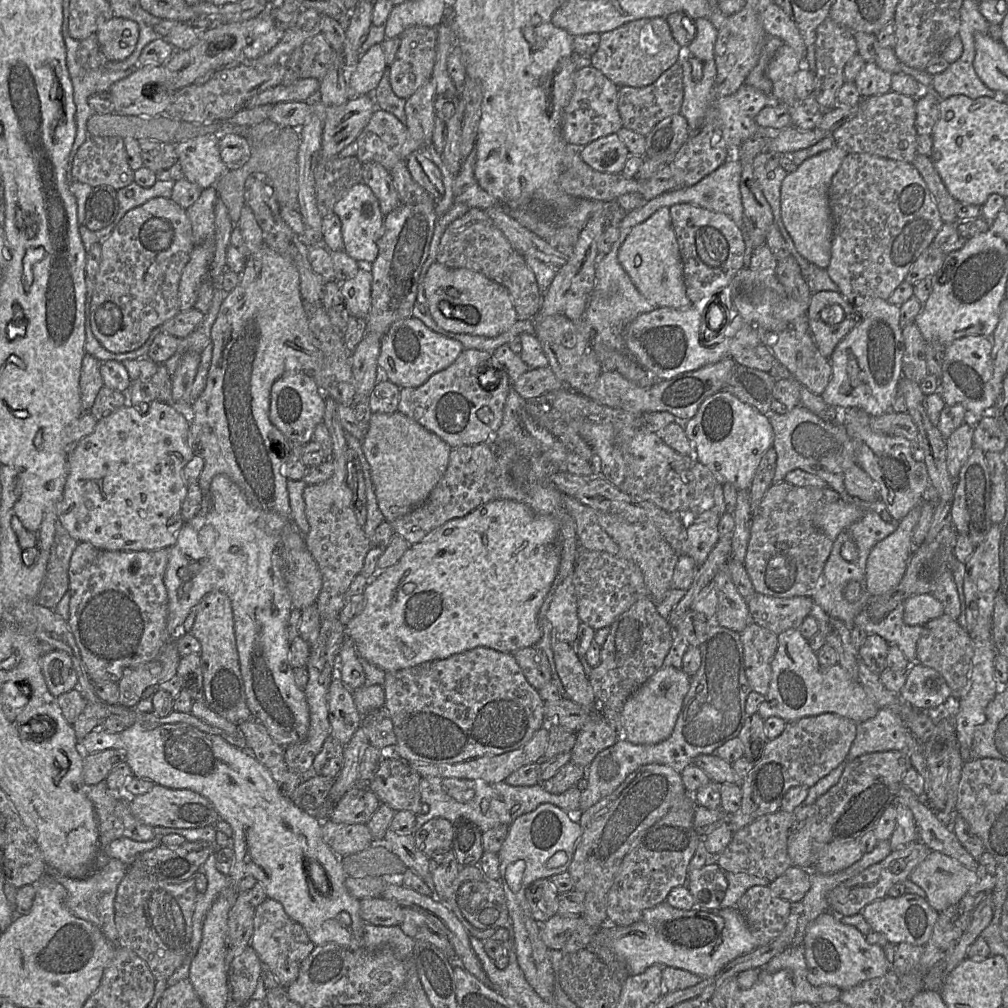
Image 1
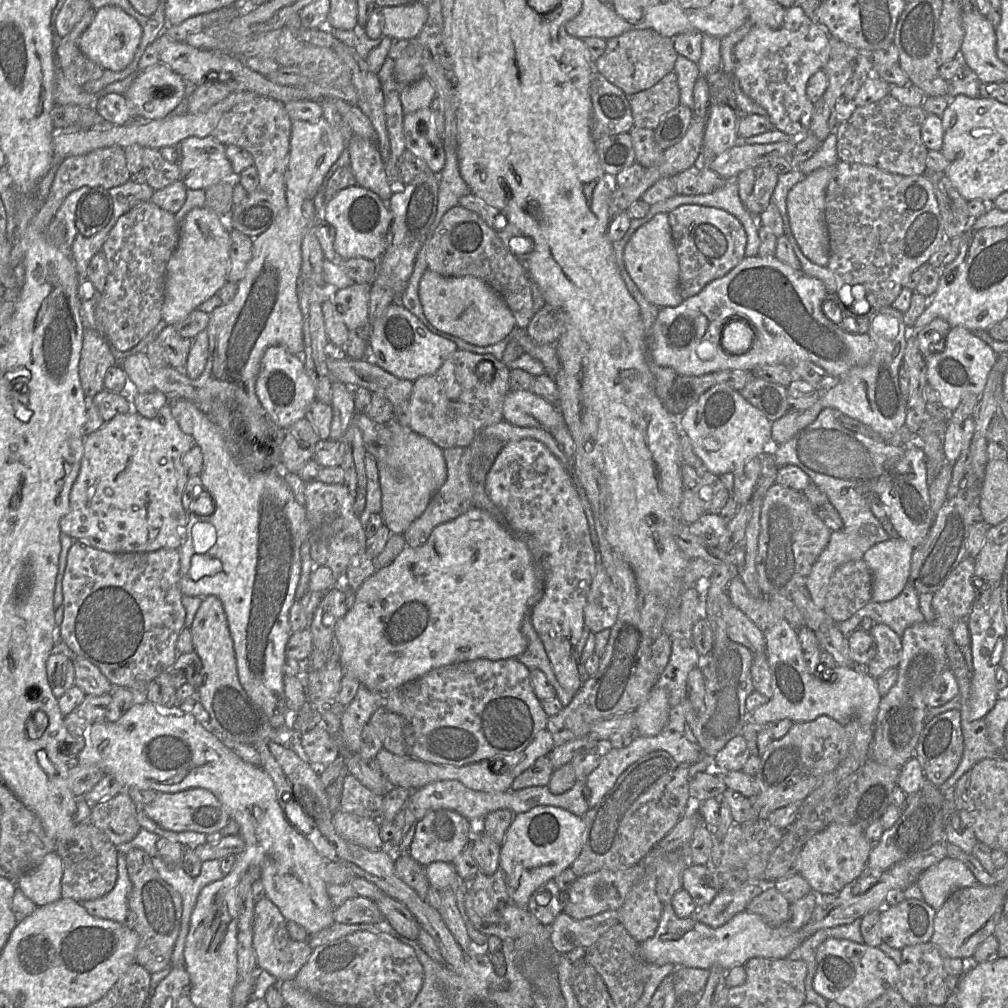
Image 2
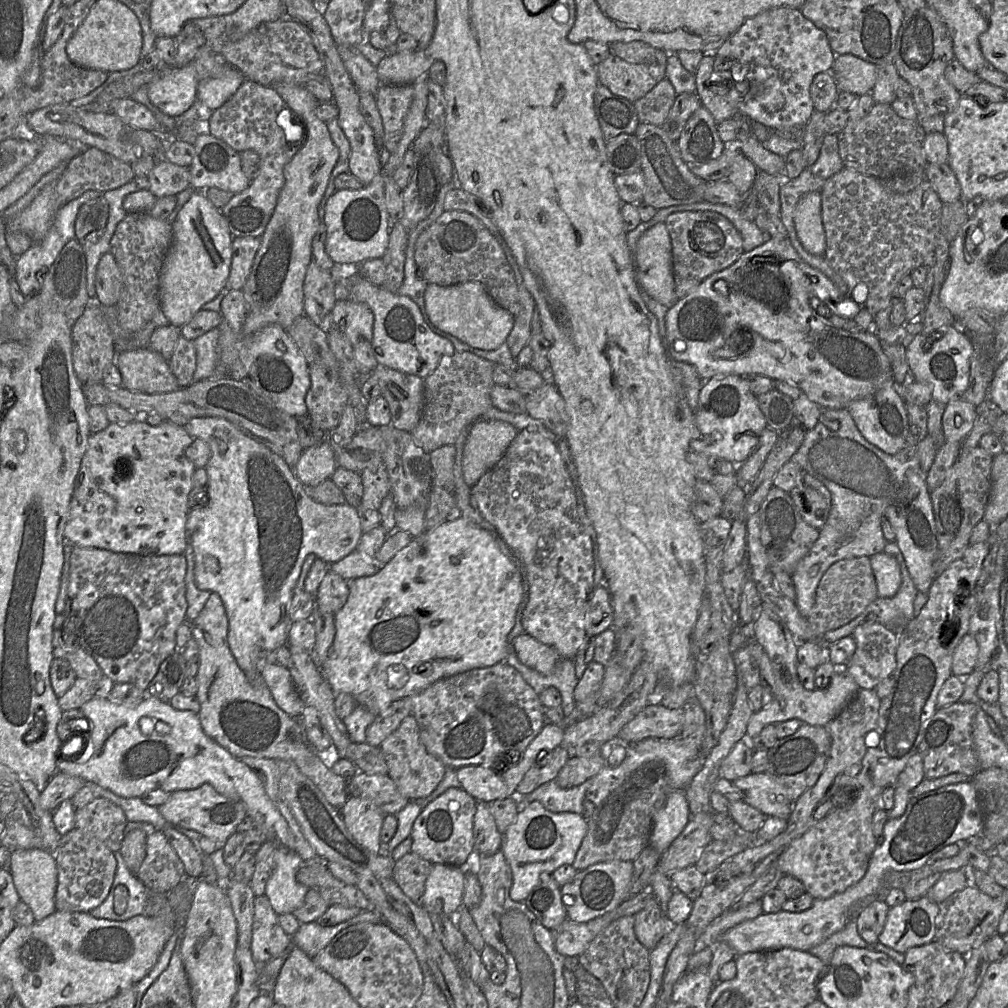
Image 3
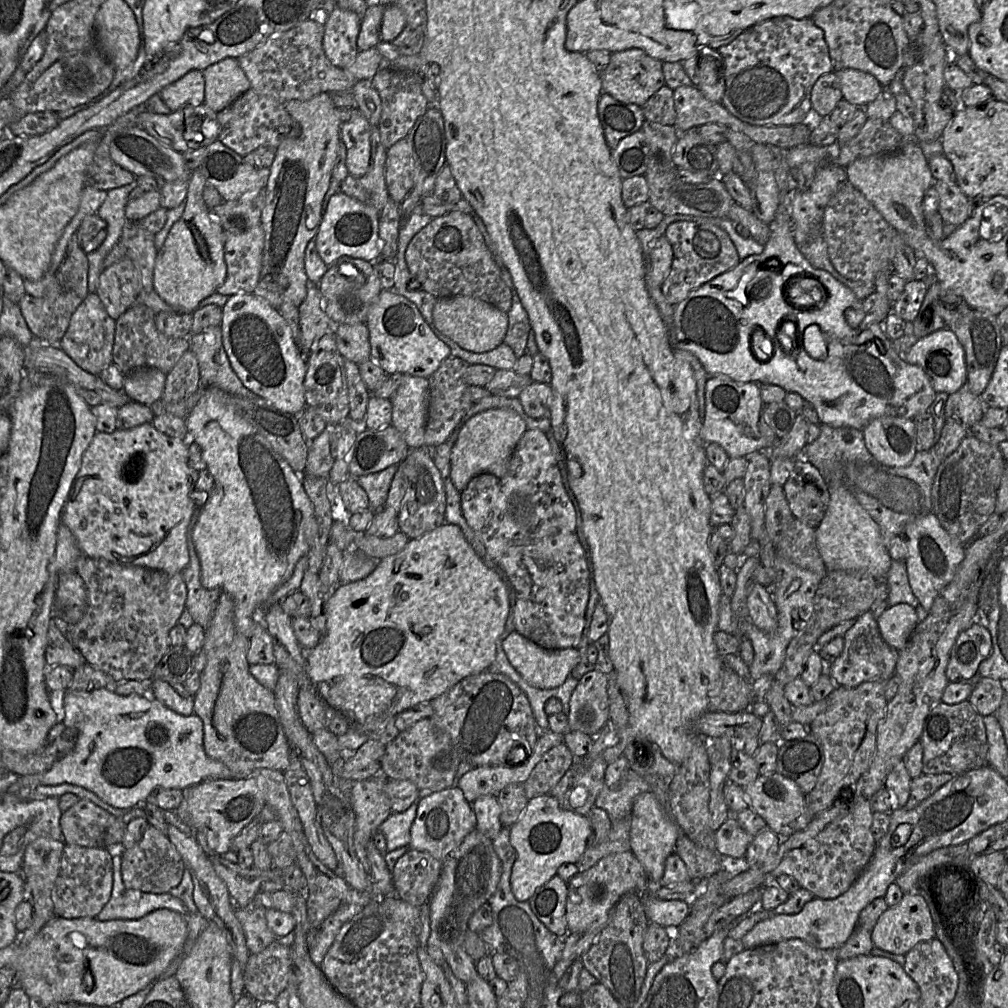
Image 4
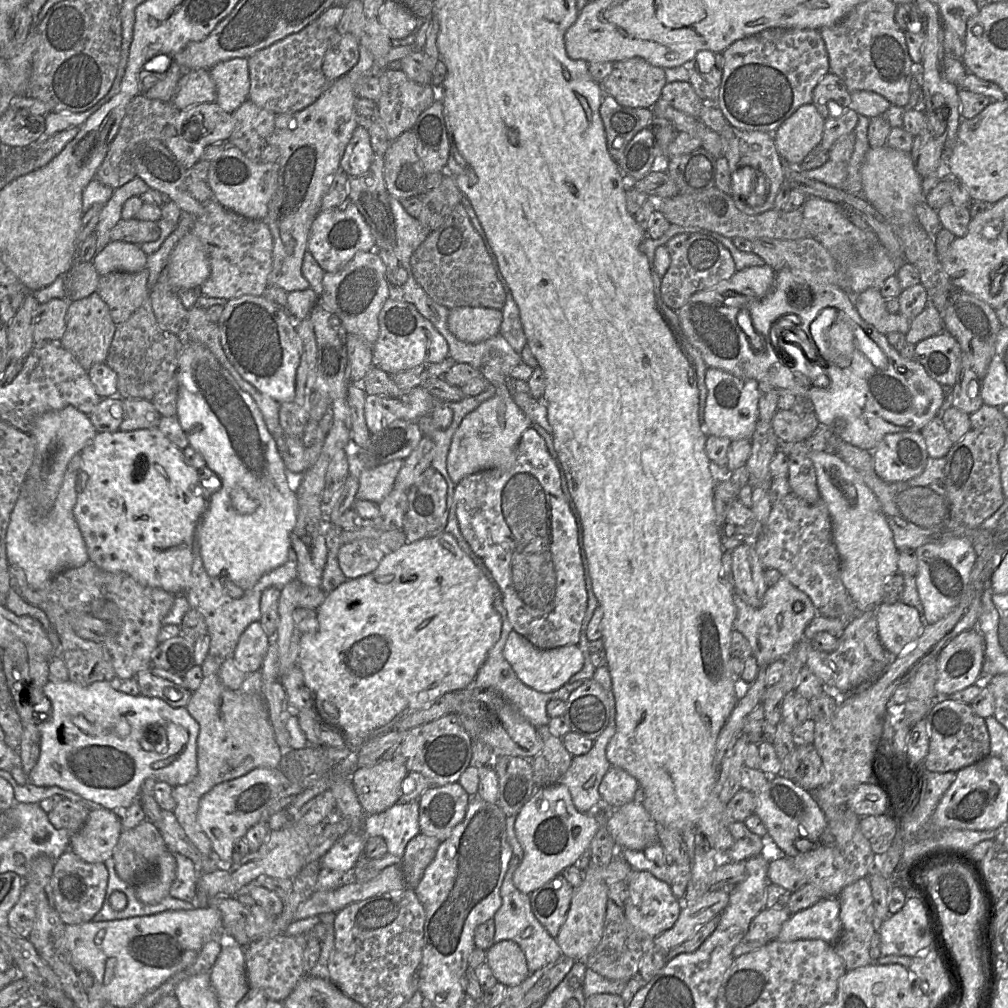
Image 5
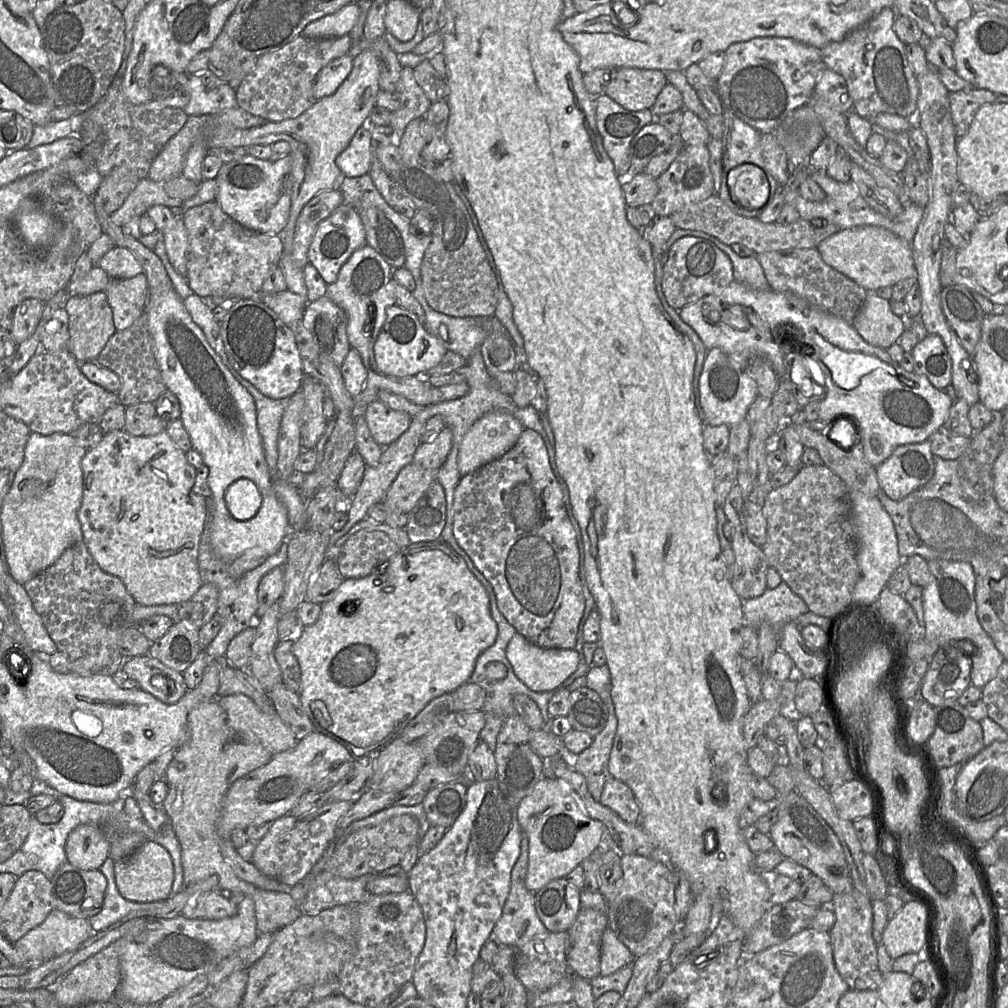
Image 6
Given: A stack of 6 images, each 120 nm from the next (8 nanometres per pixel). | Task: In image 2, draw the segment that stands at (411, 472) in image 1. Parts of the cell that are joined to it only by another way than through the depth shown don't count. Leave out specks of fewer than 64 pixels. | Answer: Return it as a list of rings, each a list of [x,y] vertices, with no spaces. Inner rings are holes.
[[[396,417],[386,424],[391,432],[391,444],[384,460],[377,462],[382,491],[381,515],[392,534],[403,535],[445,483],[447,466],[444,449],[430,439],[403,426]]]

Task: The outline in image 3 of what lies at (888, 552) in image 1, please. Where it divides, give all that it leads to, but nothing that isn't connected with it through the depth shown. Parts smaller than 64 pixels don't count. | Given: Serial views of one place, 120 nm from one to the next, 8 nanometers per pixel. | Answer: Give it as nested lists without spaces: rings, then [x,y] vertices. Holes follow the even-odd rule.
[[[883,551],[870,556],[870,563],[876,579],[878,597],[895,596],[902,580],[897,560]]]

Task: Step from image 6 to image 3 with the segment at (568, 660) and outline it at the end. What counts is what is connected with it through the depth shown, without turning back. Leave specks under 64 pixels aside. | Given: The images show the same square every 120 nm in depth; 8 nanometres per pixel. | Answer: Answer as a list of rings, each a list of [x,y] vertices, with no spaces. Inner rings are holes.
[[[526,633],[514,638],[513,648],[522,664],[543,675],[552,673],[557,661],[562,659],[556,650],[540,643]]]

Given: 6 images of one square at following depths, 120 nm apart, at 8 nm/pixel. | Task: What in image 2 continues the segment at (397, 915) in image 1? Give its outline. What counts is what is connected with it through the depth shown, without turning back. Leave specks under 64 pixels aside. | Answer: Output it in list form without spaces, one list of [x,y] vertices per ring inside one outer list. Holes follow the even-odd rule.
[[[356,896],[335,908],[333,919],[336,923],[362,924],[376,923],[384,918],[374,900]]]

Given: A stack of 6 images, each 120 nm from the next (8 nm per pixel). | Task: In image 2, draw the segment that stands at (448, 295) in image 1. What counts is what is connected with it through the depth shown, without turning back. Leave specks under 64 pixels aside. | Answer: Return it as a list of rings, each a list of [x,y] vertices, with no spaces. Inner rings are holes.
[[[427,268],[419,283],[419,296],[432,325],[473,345],[496,344],[516,326],[516,319],[504,299],[487,283],[473,276],[445,277]]]

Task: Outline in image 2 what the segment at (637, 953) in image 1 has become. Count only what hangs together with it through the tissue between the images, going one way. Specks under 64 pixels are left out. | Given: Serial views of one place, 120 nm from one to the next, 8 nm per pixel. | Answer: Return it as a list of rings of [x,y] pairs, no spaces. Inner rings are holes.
[[[669,902],[662,910],[655,934],[640,943],[640,950],[647,963],[708,970],[720,967],[727,971],[733,966],[744,966],[753,957],[784,959],[803,941],[801,930],[791,928],[789,921],[772,927],[760,915],[743,911],[723,926],[712,928],[692,917],[678,918]]]

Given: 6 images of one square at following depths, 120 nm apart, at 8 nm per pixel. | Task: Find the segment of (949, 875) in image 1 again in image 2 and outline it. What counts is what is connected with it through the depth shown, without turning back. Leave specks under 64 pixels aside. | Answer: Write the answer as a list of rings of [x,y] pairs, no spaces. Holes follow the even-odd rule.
[[[947,856],[922,872],[916,884],[922,892],[922,900],[938,911],[955,891],[978,883],[963,862]]]

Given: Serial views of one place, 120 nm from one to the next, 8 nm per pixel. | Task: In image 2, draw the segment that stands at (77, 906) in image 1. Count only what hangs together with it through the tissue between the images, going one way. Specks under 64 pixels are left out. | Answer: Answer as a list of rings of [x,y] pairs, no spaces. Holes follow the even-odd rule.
[[[117,853],[117,879],[114,887],[104,896],[79,902],[92,916],[113,920],[132,928],[133,917],[128,906],[132,883],[128,876],[125,855]]]

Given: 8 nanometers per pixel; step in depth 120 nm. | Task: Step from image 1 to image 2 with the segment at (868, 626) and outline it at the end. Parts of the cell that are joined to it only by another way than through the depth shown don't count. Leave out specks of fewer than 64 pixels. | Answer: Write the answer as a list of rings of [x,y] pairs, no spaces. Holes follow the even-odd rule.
[[[907,583],[902,592],[892,600],[869,601],[849,619],[839,623],[839,630],[844,636],[849,636],[859,629],[860,622],[865,617],[874,621],[873,626],[887,625],[900,637],[908,627],[925,621],[919,608],[919,594],[910,583]]]

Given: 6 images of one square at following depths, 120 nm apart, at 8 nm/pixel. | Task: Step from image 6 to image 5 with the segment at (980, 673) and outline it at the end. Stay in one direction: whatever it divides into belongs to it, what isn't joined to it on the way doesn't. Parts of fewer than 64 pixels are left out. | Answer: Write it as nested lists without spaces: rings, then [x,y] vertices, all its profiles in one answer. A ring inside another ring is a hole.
[[[952,537],[924,544],[915,549],[915,553],[918,559],[918,570],[915,575],[917,590],[926,623],[934,624],[961,601],[977,560],[977,552],[968,538]]]

